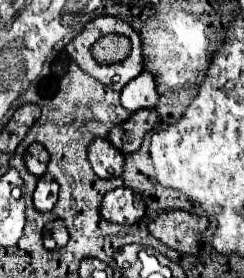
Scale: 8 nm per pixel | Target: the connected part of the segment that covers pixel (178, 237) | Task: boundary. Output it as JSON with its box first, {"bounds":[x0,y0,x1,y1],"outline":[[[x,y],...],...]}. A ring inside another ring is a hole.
{"bounds":[148,209,206,255],"outline":[[[164,209],[150,217],[148,231],[170,249],[198,255],[198,237],[206,225],[206,217],[190,215],[182,209]]]}

